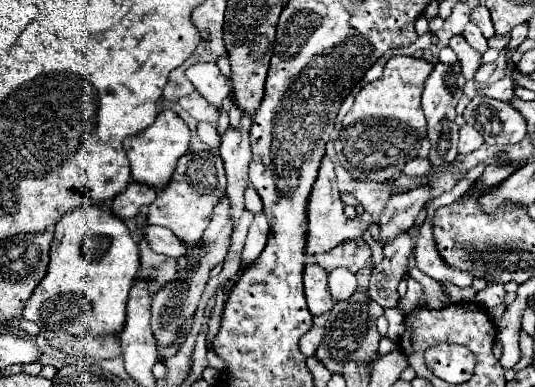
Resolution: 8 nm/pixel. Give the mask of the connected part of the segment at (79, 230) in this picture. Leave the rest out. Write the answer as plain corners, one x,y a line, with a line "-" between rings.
108,204
78,206
76,210
64,214
56,224
54,240
50,244
48,272
34,288
28,302
24,304
22,316
26,320
36,322
42,330
58,328
70,334
92,334
92,336
118,334
126,320
126,300
138,268
140,268
138,244
134,242
126,222
116,218

